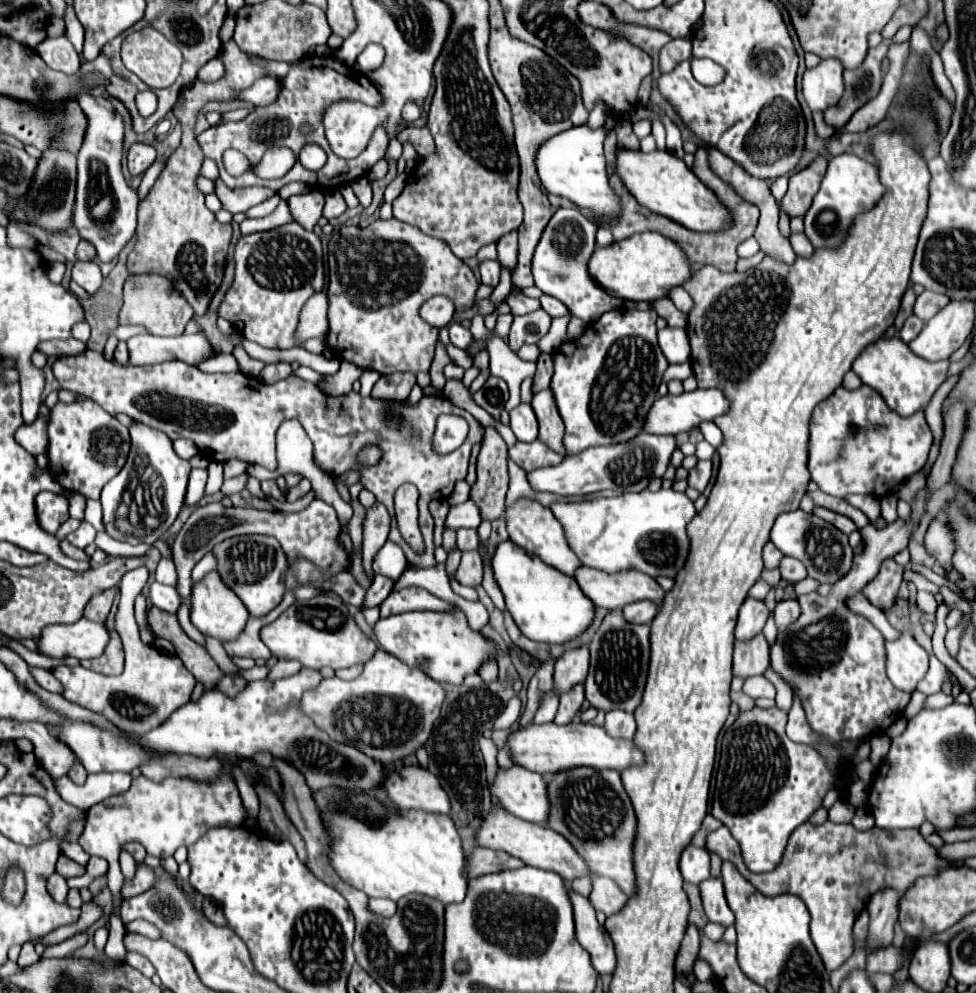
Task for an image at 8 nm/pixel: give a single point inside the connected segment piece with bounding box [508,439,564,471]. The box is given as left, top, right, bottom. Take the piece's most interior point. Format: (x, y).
(530, 456)

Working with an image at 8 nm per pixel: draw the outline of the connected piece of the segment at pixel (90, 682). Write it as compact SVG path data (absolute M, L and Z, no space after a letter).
M138 567L128 571L120 583L120 603L114 617L114 627L122 637L126 651L126 665L122 675L106 677L102 673L94 673L84 667L66 667L60 665L52 673L64 685L64 697L72 703L78 703L94 713L104 715L118 729L130 733L146 733L160 723L164 723L174 709L186 705L190 701L196 679L186 671L184 663L176 655L160 653L154 645L144 645L140 639L140 629L134 619L134 599L146 587L148 569Z

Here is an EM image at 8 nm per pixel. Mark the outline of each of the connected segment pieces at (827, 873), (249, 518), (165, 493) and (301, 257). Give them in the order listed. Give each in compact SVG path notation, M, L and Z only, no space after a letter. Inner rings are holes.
M810 821L802 823L800 827L796 827L796 831L790 835L788 847L784 851L782 863L770 871L770 873L752 873L748 871L748 867L742 863L742 853L740 847L736 843L736 839L730 835L730 831L726 827L720 827L718 831L708 835L708 843L706 847L710 851L714 851L716 855L720 855L722 859L730 861L736 865L736 869L764 895L780 895L780 893L792 893L798 895L808 911L810 911L810 937L816 945L818 955L822 957L822 963L826 967L826 971L836 971L854 951L854 941L852 941L852 925L856 921L856 917L866 909L870 895L874 895L874 891L882 891L882 887L896 887L898 893L904 893L910 883L914 883L914 879L924 877L924 875L936 875L940 873L946 865L950 865L948 861L940 859L936 855L936 847L928 845L924 841L924 837L920 835L918 829L902 829L902 831L884 831L878 827L872 827L868 831L856 831L850 823L832 823L832 821L824 821L822 825L812 825Z
M314 499L306 509L298 511L298 513L258 511L258 509L250 509L250 507L242 509L242 507L224 507L222 503L210 503L210 505L204 505L200 509L196 509L188 517L188 521L180 529L180 533L178 533L178 537L176 537L174 545L172 545L172 557L174 557L176 571L178 571L178 583L176 583L178 595L184 601L190 599L192 591L190 573L192 573L194 565L214 545L218 545L224 539L230 539L234 535L252 535L252 533L276 537L280 541L286 557L288 557L288 565L292 565L292 561L298 555L304 555L316 567L320 567L326 577L342 573L350 565L350 557L348 557L348 553L344 551L344 547L338 541L340 523L336 519L336 511L330 505L326 505L324 501L320 501L320 499Z
M132 421L130 439L132 447L126 465L102 489L102 523L106 533L116 541L126 541L130 545L152 545L172 527L174 519L178 517L184 505L186 483L192 467L186 459L176 455L170 437L164 431Z
M286 223L282 227L252 233L238 239L234 247L234 281L218 307L218 315L232 323L232 327L246 339L270 347L270 349L290 349L294 347L294 331L298 325L302 305L324 287L324 265L322 265L322 245L320 239L306 231L298 223Z

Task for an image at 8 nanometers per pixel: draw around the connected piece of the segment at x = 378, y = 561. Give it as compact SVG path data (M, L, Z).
M388 541L374 557L372 569L374 574L381 574L397 581L407 566L406 557L400 551L400 547L396 543Z

